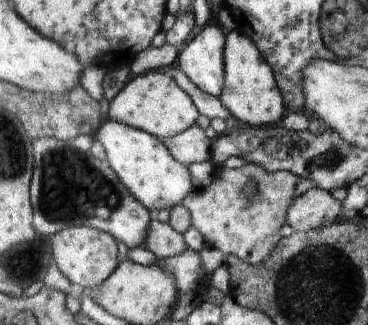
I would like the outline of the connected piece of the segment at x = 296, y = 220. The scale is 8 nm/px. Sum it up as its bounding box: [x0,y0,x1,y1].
[286,187,342,232]

